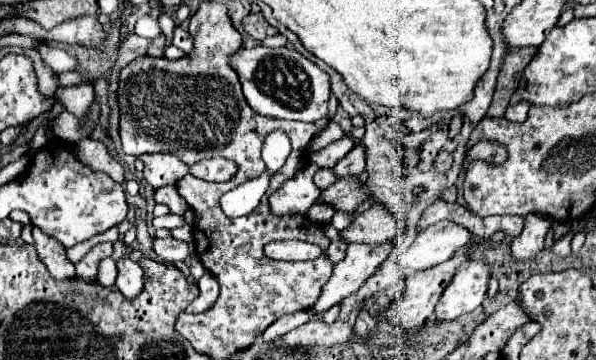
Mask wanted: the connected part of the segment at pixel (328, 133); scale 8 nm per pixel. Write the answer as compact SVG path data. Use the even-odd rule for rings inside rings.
M330 120L330 124L310 142L310 146L308 146L308 150L310 152L314 152L314 150L320 150L320 148L324 148L324 146L328 146L330 142L334 142L334 140L338 140L338 138L342 138L344 136L344 130L342 130L342 126L338 126L336 122L332 122Z

